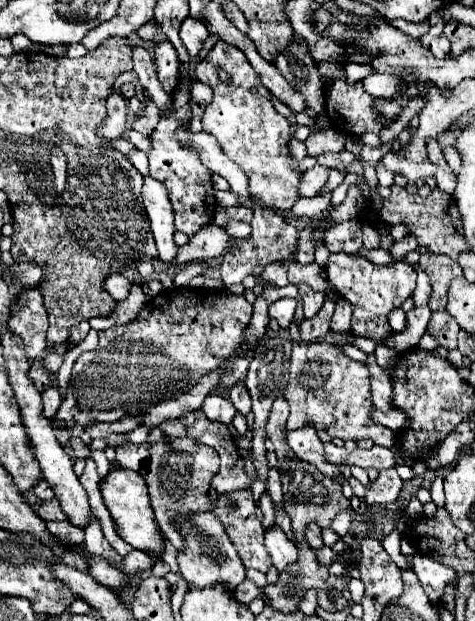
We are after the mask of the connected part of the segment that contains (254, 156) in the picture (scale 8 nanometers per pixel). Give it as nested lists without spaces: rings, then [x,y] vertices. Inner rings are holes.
[[[219,40],[208,58],[196,66],[194,76],[214,92],[214,98],[206,106],[202,116],[202,130],[216,136],[226,156],[230,156],[230,160],[234,160],[248,174],[250,192],[256,200],[276,212],[292,210],[292,206],[300,198],[298,184],[302,174],[294,170],[296,160],[288,152],[290,122],[276,112],[270,100],[270,92],[264,88],[260,76],[248,64],[246,56],[238,48]],[[216,66],[224,68],[224,72],[232,78],[232,84],[220,82]]]

